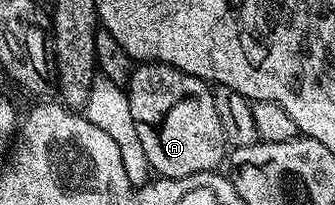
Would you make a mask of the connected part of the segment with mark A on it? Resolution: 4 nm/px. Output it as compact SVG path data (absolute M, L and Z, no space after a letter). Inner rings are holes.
M144 61L131 68L131 75L128 78L126 90L128 92L128 100L130 101L130 117L134 117L134 129L138 129L138 141L142 141L142 153L146 153L148 166L157 176L165 179L185 179L191 175L197 175L198 173L215 172L217 168L219 168L216 166L218 166L219 163L223 164L225 162L228 146L224 134L222 133L222 125L218 121L218 109L215 108L213 88L205 83L203 79L194 77L182 69L171 67L165 63L150 63Z

